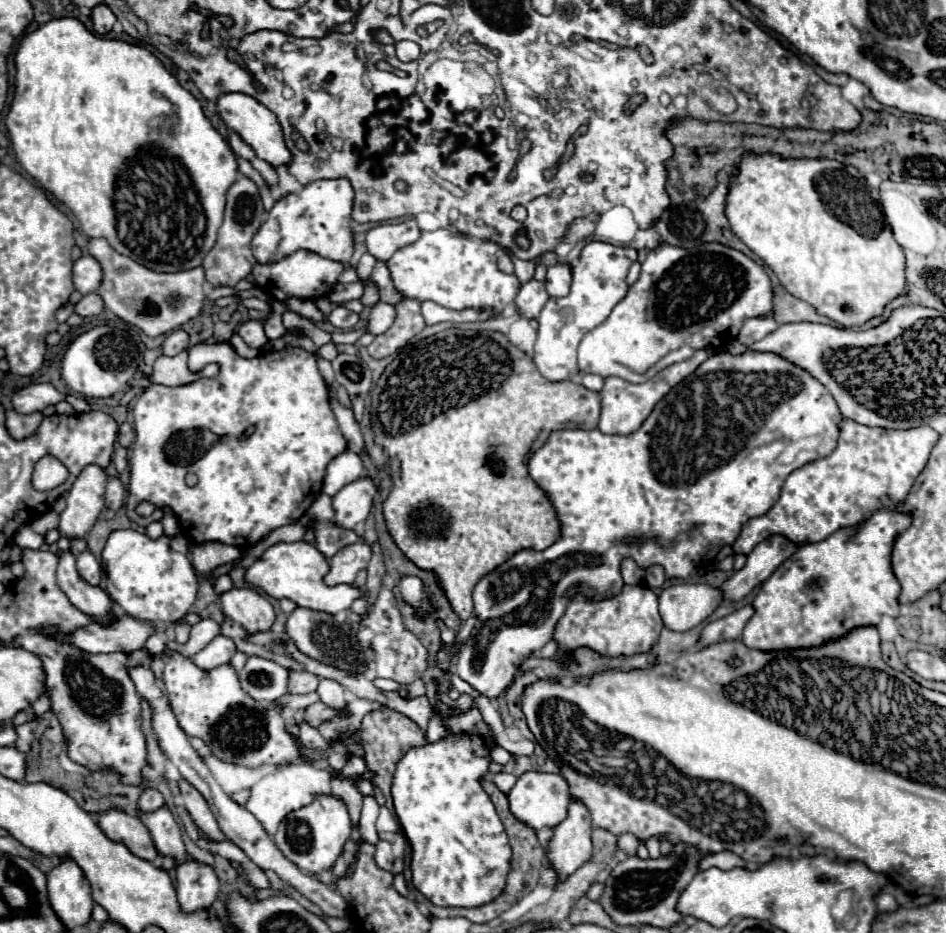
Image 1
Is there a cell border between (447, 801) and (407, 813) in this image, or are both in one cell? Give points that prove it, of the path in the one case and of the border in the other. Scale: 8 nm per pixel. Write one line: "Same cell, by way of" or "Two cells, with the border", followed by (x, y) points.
Same cell, by way of (428, 805)

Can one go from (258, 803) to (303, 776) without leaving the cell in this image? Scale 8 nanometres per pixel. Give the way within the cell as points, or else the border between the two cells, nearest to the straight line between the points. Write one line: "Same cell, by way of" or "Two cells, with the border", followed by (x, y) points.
Same cell, by way of (259, 801)

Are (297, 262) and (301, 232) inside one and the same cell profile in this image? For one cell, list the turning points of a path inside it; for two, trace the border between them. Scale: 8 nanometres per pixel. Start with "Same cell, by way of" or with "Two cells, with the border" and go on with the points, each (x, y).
Two cells, with the border (257, 262), (261, 264), (275, 263), (296, 251), (306, 250), (321, 255), (326, 259), (339, 261), (347, 266)

